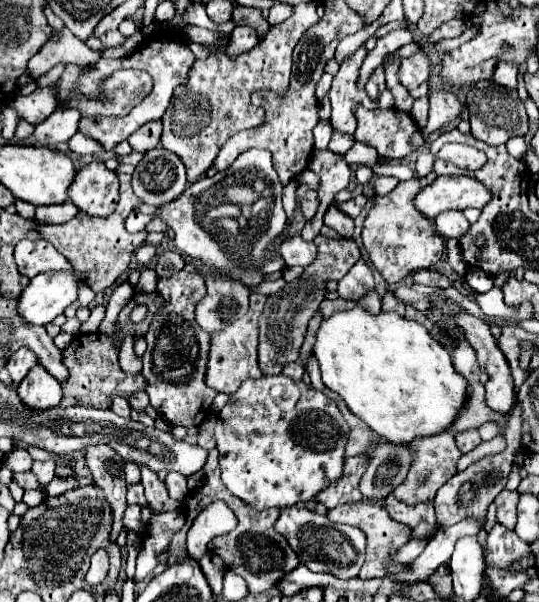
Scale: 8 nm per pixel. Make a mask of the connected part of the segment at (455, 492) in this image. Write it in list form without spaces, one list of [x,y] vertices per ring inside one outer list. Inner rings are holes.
[[[516,403],[514,409],[512,409],[512,415],[510,415],[510,423],[508,423],[508,429],[506,429],[506,435],[508,435],[508,445],[502,453],[498,455],[488,455],[480,461],[476,461],[474,465],[470,465],[466,471],[460,471],[456,473],[444,489],[438,489],[436,497],[434,497],[434,507],[438,505],[438,523],[442,527],[450,527],[458,521],[464,521],[464,519],[476,519],[480,521],[480,531],[478,531],[478,541],[482,547],[486,547],[486,529],[484,529],[484,523],[486,523],[486,509],[488,505],[496,499],[496,495],[506,487],[506,479],[512,471],[512,465],[514,465],[514,453],[522,447],[520,443],[520,427],[522,427],[522,411],[520,411],[520,405]]]

